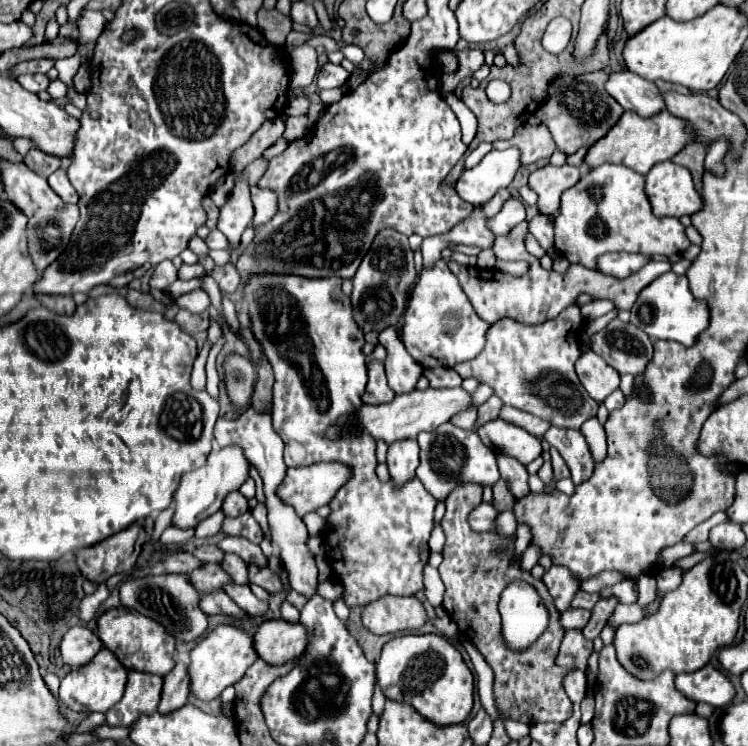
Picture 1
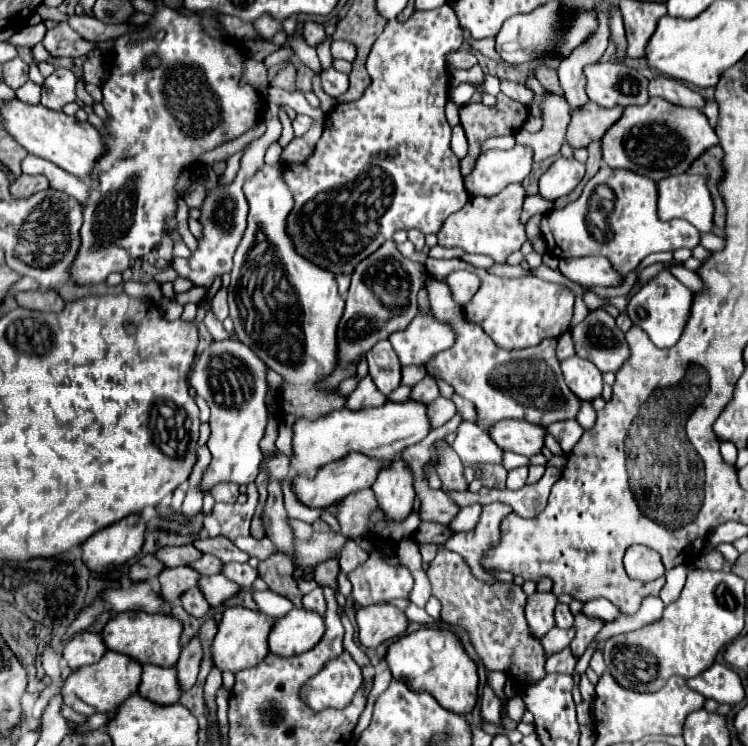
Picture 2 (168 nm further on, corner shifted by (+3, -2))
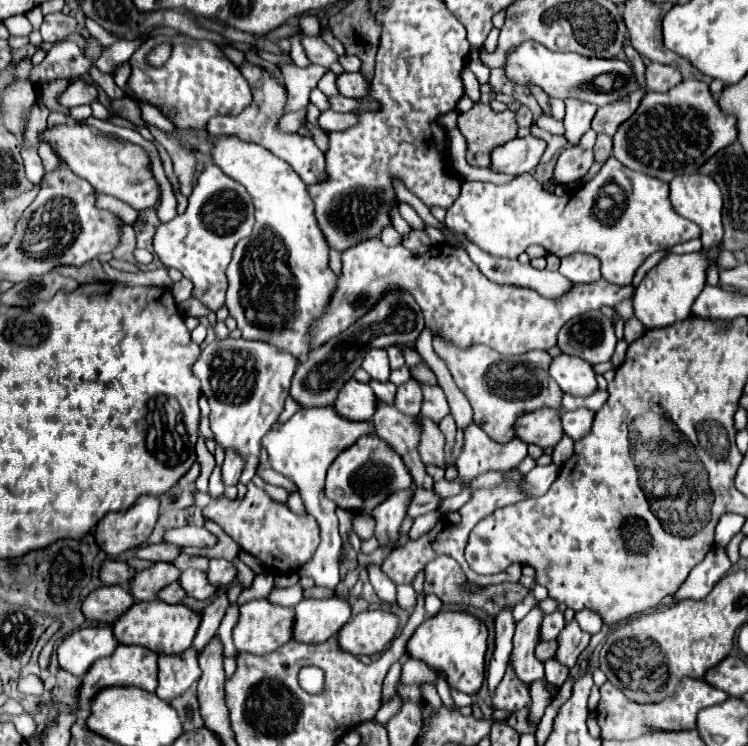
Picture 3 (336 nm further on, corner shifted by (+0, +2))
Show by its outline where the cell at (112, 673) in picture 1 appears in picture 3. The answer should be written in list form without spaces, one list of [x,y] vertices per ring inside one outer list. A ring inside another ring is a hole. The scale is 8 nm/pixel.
[[[118,645],[116,651],[112,653],[112,659],[98,659],[90,669],[88,675],[82,677],[80,683],[80,707],[88,707],[92,703],[92,699],[96,697],[98,691],[102,691],[104,687],[116,687],[116,685],[126,685],[126,687],[140,687],[146,691],[154,691],[158,681],[158,665],[156,665],[158,655],[152,653],[146,647],[138,647],[138,645]]]

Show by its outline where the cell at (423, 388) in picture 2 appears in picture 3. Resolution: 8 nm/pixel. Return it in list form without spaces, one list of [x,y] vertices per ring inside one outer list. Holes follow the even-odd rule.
[[[410,379],[408,383],[400,385],[398,387],[398,393],[396,393],[396,401],[394,405],[406,413],[406,415],[420,415],[420,409],[422,409],[422,385],[416,381],[416,379]]]

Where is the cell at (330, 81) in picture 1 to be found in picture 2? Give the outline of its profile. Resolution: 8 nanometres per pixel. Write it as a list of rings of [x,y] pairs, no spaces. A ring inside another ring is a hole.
[[[329,67],[329,69],[321,71],[321,83],[323,83],[325,93],[329,93],[331,97],[339,97],[347,91],[349,77],[345,73],[339,73],[333,67]]]

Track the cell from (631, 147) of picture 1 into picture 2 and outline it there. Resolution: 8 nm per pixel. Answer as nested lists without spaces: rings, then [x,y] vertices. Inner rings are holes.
[[[651,97],[645,105],[629,105],[623,117],[605,133],[603,161],[613,169],[631,169],[633,173],[661,181],[669,175],[685,173],[691,163],[717,145],[719,139],[705,113],[693,107],[673,105],[661,97]]]

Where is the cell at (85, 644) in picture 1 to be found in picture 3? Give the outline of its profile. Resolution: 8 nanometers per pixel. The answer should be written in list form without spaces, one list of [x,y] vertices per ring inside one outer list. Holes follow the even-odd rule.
[[[82,627],[64,639],[56,653],[64,671],[82,677],[96,659],[110,657],[116,645],[110,627]]]

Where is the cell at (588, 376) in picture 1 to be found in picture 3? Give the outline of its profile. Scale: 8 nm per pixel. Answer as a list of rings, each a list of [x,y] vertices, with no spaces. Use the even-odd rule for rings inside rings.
[[[558,355],[550,365],[550,375],[564,393],[570,395],[592,395],[598,389],[596,371],[590,363],[574,355]]]

